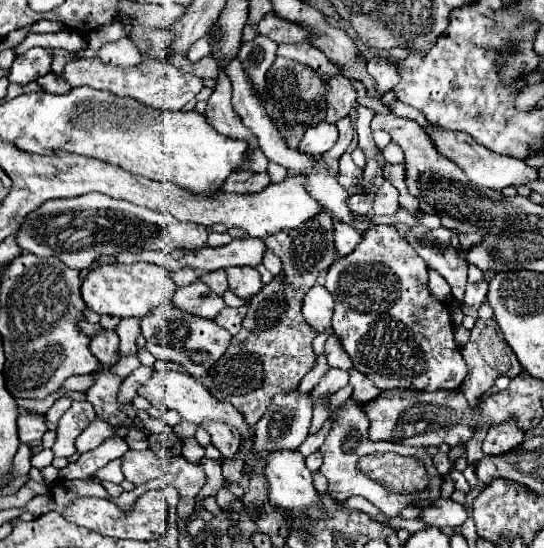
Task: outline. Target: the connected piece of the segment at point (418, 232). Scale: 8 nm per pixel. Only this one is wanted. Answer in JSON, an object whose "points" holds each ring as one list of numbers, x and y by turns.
{"points":[[417,223,409,229,407,241,429,269,447,279,453,289,453,297,461,301,467,285,467,261,459,257,459,253,451,245,451,235,453,233,445,227,429,229]]}

